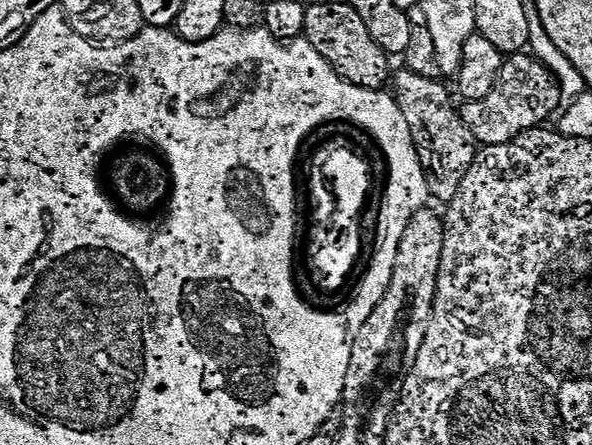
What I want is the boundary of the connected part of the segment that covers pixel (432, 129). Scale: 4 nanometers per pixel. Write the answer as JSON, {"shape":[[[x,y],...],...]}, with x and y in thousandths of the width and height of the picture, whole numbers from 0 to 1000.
{"shape":[[[693,157],[667,164],[662,180],[667,229],[693,279],[693,301],[701,326],[715,346],[715,380],[720,391],[723,438],[758,458],[775,431],[784,396],[801,366],[807,321],[799,301],[779,270],[779,254],[760,234],[760,220],[750,191],[736,180],[713,171]]]}

